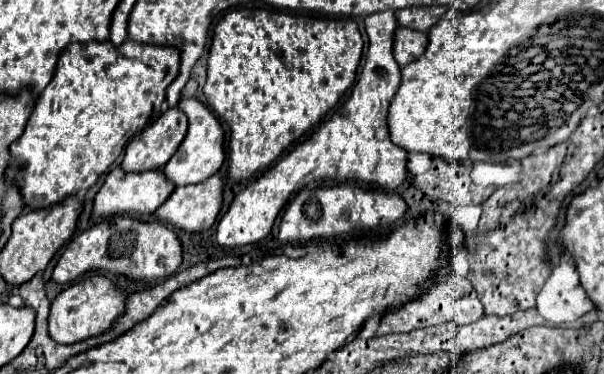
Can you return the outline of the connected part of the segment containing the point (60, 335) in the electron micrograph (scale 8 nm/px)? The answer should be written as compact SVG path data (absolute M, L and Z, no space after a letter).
M91 275L69 285L51 303L51 315L49 315L51 339L67 345L67 343L77 343L89 337L103 335L125 313L125 299L127 299L127 293L119 289L109 277L103 277L103 275Z

